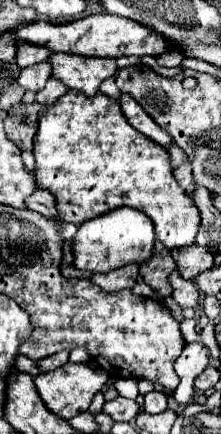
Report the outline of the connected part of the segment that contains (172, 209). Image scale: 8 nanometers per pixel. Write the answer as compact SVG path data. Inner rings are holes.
M68 90L58 102L48 106L38 118L38 132L34 136L34 176L40 188L46 188L56 198L58 216L70 224L84 224L96 216L102 216L114 208L130 206L142 210L150 216L156 228L156 240L166 248L182 248L196 242L196 232L200 226L200 212L196 204L186 196L184 188L176 182L168 152L134 130L124 118L120 104L104 94L86 96L78 90Z

